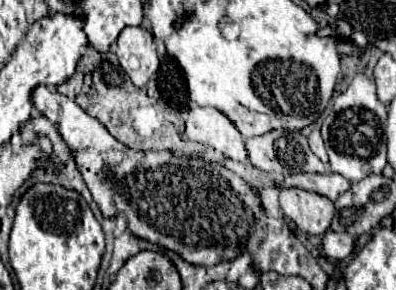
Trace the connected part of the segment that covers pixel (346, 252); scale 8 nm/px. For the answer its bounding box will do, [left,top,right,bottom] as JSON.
[322,230,356,260]

